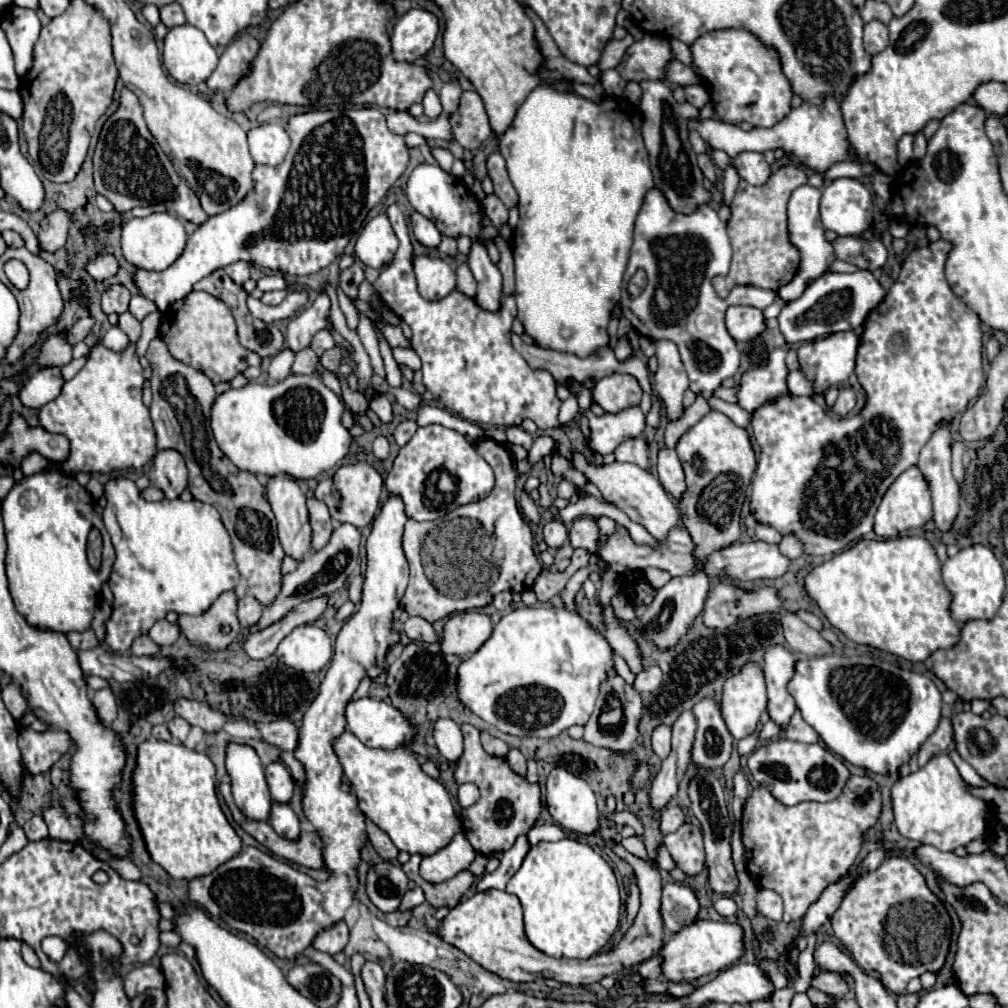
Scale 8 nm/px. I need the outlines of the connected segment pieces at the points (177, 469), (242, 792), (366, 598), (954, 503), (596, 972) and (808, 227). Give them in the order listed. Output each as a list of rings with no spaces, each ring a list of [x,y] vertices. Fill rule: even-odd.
[[[160,450],[152,460],[152,468],[148,472],[150,482],[160,488],[166,498],[178,498],[182,490],[188,486],[188,472],[182,456],[176,450]]]
[[[228,742],[226,770],[232,778],[236,806],[250,820],[268,820],[272,798],[264,778],[264,766],[260,764],[256,750],[248,744]]]
[[[390,496],[382,512],[374,518],[372,534],[366,542],[368,570],[364,576],[362,604],[340,630],[334,646],[334,658],[320,686],[320,694],[300,722],[300,740],[294,756],[306,768],[302,804],[306,818],[326,844],[324,862],[330,878],[326,882],[315,882],[307,874],[297,872],[294,888],[290,888],[290,874],[286,874],[286,864],[282,860],[272,858],[258,848],[244,848],[242,854],[234,856],[212,874],[190,880],[192,902],[200,902],[214,920],[222,916],[222,924],[226,928],[252,936],[278,958],[298,958],[308,946],[312,946],[314,938],[322,930],[340,922],[346,908],[354,902],[354,890],[358,886],[356,866],[368,836],[364,814],[358,808],[356,796],[340,790],[342,766],[334,752],[334,740],[346,730],[346,704],[350,702],[350,696],[358,688],[362,676],[368,674],[370,678],[376,678],[380,674],[388,648],[392,648],[400,636],[400,630],[392,624],[392,612],[398,608],[396,586],[404,580],[404,576],[408,576],[408,562],[402,552],[402,532],[406,520],[404,504],[398,496]]]
[[[942,420],[938,424],[934,436],[930,436],[926,446],[922,448],[920,460],[918,460],[918,466],[930,484],[932,502],[934,502],[934,524],[942,532],[946,532],[946,528],[950,528],[950,524],[954,524],[954,516],[958,516],[958,492],[960,492],[960,488],[958,488],[958,484],[950,472],[950,444],[952,444],[950,422]]]
[[[606,840],[606,846],[612,848],[616,856],[626,860],[640,886],[640,910],[632,922],[632,926],[626,930],[622,940],[608,952],[594,954],[586,960],[570,960],[570,958],[552,958],[536,950],[526,934],[524,934],[524,922],[522,922],[522,906],[520,900],[504,890],[486,890],[476,892],[472,898],[462,900],[456,908],[450,910],[450,914],[442,920],[438,928],[438,936],[446,940],[448,944],[462,950],[466,956],[470,956],[474,962],[478,962],[488,972],[498,974],[500,978],[512,980],[512,982],[532,982],[536,978],[554,978],[562,984],[570,986],[586,986],[596,984],[604,976],[612,976],[622,972],[624,968],[634,968],[660,952],[664,944],[664,924],[660,916],[660,892],[662,892],[662,878],[658,872],[658,866],[654,860],[642,860],[634,854],[630,854],[620,842]]]
[[[800,186],[792,192],[790,196],[790,202],[788,202],[788,230],[790,230],[790,242],[800,250],[800,268],[796,272],[796,276],[778,290],[780,298],[790,302],[790,300],[796,300],[802,296],[802,292],[806,290],[808,286],[808,280],[814,280],[818,276],[822,276],[830,262],[834,260],[834,252],[832,252],[832,246],[830,242],[826,240],[824,236],[824,226],[820,222],[820,214],[818,214],[818,206],[820,206],[820,196],[822,192],[818,188],[812,188],[812,186]]]

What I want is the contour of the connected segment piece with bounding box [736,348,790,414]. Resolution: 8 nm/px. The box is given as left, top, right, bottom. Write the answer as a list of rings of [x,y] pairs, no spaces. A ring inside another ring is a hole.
[[[773,350],[765,364],[746,370],[740,378],[740,388],[736,392],[738,406],[744,408],[748,414],[758,410],[762,404],[776,400],[778,396],[790,394],[786,384],[789,372],[786,364],[786,350]]]

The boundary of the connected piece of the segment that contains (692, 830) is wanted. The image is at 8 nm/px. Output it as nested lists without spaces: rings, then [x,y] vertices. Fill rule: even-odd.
[[[684,824],[676,832],[664,838],[664,846],[688,876],[694,876],[702,870],[704,864],[704,842],[702,830],[694,824]]]

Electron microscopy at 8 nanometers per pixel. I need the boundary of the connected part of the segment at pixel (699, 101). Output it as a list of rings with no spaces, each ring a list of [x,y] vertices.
[[[692,84],[692,86],[686,86],[684,88],[684,94],[686,94],[686,100],[696,106],[696,108],[702,108],[708,100],[710,100],[710,94],[706,88],[698,86],[698,84]]]

